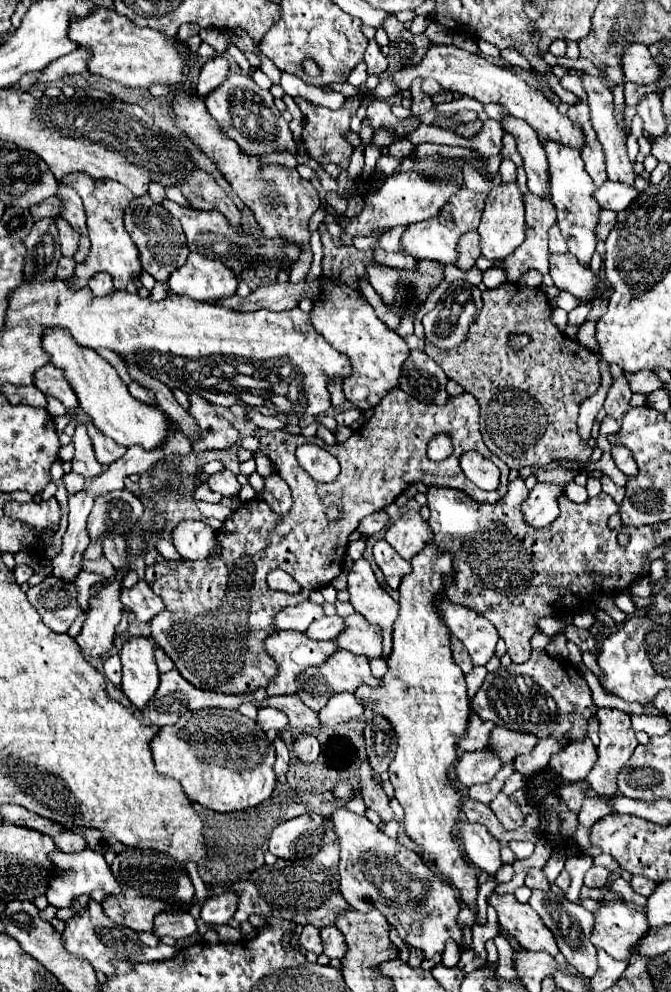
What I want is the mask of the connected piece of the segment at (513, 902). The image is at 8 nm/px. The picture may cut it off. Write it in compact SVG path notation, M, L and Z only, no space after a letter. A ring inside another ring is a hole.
M493 893L487 903L497 911L499 925L509 935L517 939L517 943L527 951L547 951L549 955L557 955L559 949L555 945L555 939L547 927L543 927L543 921L539 915L529 907L521 905L515 895Z

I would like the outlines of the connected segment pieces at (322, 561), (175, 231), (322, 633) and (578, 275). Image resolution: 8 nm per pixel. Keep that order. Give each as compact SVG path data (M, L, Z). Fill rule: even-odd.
M395 387L375 405L367 425L357 429L345 443L337 445L325 445L317 435L303 437L267 429L255 429L255 437L259 439L261 451L271 459L277 475L291 489L293 507L289 515L275 517L269 505L259 499L241 503L233 515L223 521L221 529L217 529L215 541L219 557L207 557L203 561L165 561L147 565L145 569L145 581L165 603L165 609L149 621L153 643L171 657L175 669L191 685L227 695L253 693L259 687L267 687L275 675L275 661L263 651L263 639L275 633L271 619L275 619L277 611L303 603L309 591L341 575L349 535L365 515L385 509L413 483L455 487L467 491L467 495L479 503L495 503L495 499L507 493L509 477L509 467L491 455L481 439L479 403L471 393L449 397L445 405L425 405ZM437 433L447 433L453 439L453 453L443 461L431 461L427 457L427 443ZM303 443L321 445L339 459L341 473L335 481L319 483L297 463L295 449ZM469 449L481 453L499 467L501 481L495 491L483 491L465 477L459 459L463 451ZM331 505L341 509L341 519L327 519L327 509ZM273 569L287 571L301 585L301 591L293 595L269 589L265 579Z
M141 195L131 201L131 207L125 211L125 229L129 231L133 243L139 249L143 269L149 275L153 275L155 281L165 283L171 271L175 271L187 261L189 249L187 249L187 239L183 235L183 229L179 227L179 221L167 209L157 205L149 195Z
M333 615L333 617L321 617L315 623L311 623L311 627L305 631L305 635L309 639L325 641L325 639L335 639L335 635L339 635L339 631L343 631L343 619L339 615Z
M549 253L549 275L557 289L569 291L577 299L585 299L595 291L599 295L607 291L607 285L595 277L589 267L583 267L571 253Z

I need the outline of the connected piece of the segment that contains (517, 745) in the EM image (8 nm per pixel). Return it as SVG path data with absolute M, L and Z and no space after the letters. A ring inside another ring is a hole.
M495 727L491 731L487 747L495 755L499 755L501 765L507 765L507 763L511 763L515 759L515 755L531 751L535 747L535 743L537 743L537 739L533 739L533 735L515 735L515 731Z

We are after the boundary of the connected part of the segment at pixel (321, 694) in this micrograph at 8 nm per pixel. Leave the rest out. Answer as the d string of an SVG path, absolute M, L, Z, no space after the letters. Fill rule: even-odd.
M337 649L323 665L319 667L309 667L305 669L301 675L297 675L297 695L303 699L303 703L313 709L313 711L321 711L327 701L331 699L331 695L335 693L343 693L343 691L349 691L353 693L359 685L375 685L379 683L379 679L375 679L371 675L371 669L369 669L369 659L363 657L363 655L353 655L351 651L347 649Z

